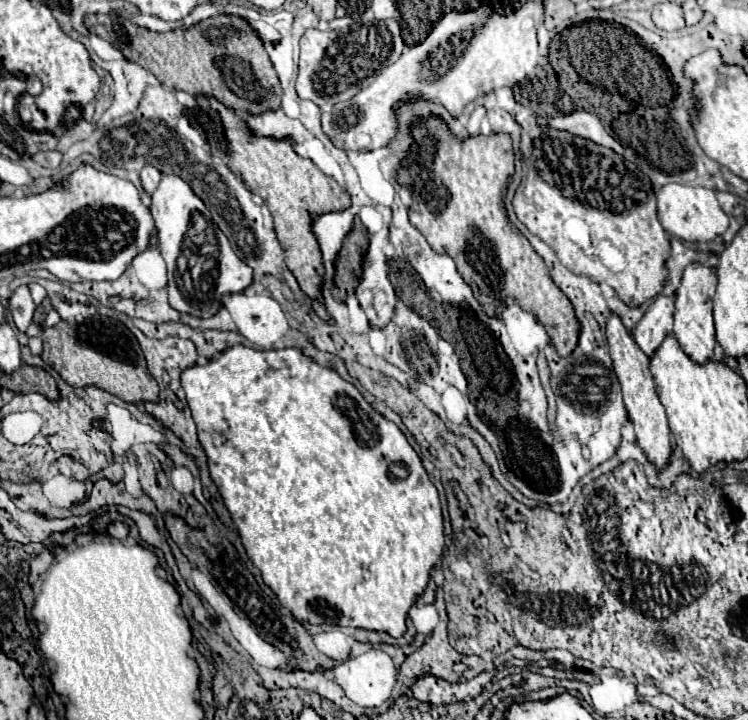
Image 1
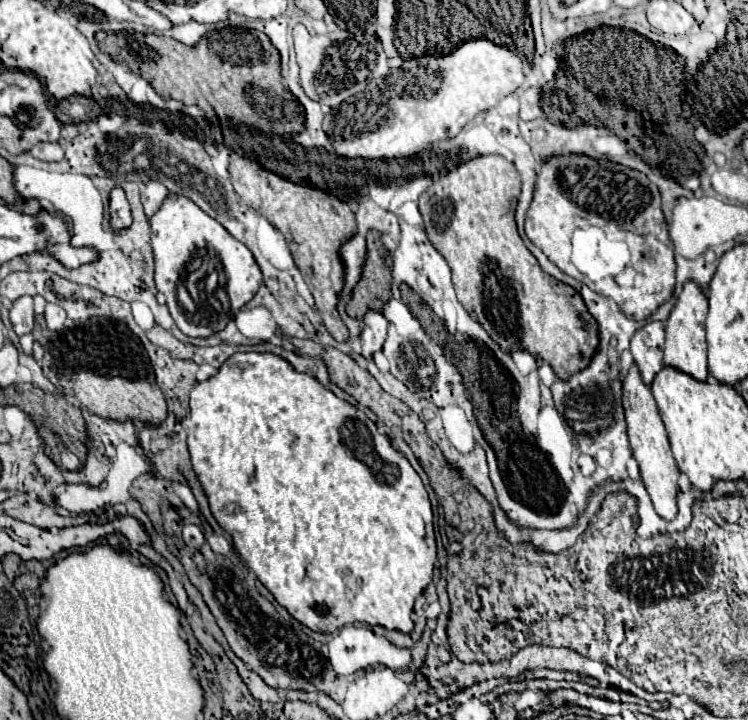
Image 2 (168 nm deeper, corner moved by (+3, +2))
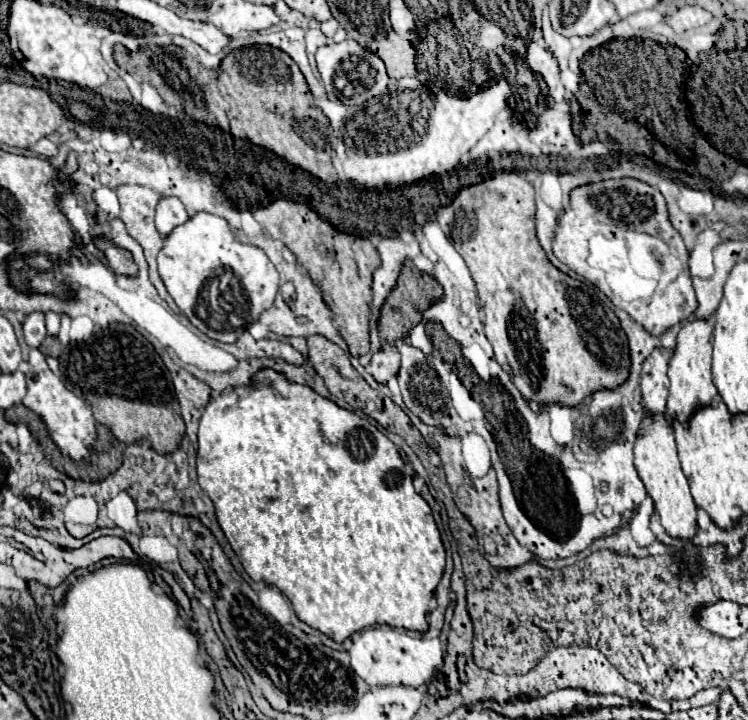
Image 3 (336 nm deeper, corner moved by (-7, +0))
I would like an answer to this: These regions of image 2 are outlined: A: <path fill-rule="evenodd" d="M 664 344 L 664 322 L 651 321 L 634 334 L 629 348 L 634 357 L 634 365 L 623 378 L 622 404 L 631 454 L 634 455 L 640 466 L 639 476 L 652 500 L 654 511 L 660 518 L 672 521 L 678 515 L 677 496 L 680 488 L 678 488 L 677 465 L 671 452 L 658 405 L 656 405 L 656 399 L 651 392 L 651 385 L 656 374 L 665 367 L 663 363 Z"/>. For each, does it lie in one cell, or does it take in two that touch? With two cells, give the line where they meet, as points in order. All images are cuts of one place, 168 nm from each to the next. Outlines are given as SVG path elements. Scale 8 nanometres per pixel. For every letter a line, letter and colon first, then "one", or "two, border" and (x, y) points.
A: two, border (634, 364), (641, 379), (650, 386)

